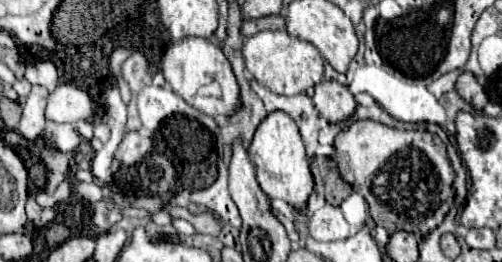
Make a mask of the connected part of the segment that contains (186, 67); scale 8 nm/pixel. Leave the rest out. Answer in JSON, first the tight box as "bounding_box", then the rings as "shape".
{"bounding_box":[162,37,240,117],"shape":[[[186,37],[178,43],[172,43],[162,61],[162,73],[166,77],[166,81],[172,85],[172,91],[176,95],[180,95],[186,103],[190,103],[194,109],[202,111],[204,115],[210,117],[230,117],[236,113],[236,109],[240,107],[240,87],[236,83],[236,77],[232,73],[230,61],[224,57],[222,49],[212,45],[208,39],[200,39],[200,37]]]}

